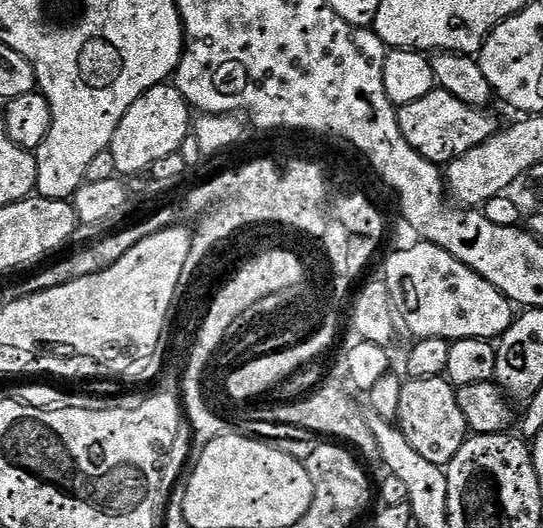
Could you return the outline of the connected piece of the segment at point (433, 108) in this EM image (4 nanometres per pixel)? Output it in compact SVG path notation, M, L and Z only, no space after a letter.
M442 89L431 91L421 97L421 101L409 101L409 105L398 108L397 114L405 141L409 141L409 145L413 145L421 157L440 165L461 157L461 153L469 153L469 149L477 149L477 145L501 130L501 122L491 109L470 107L465 101L458 100Z

